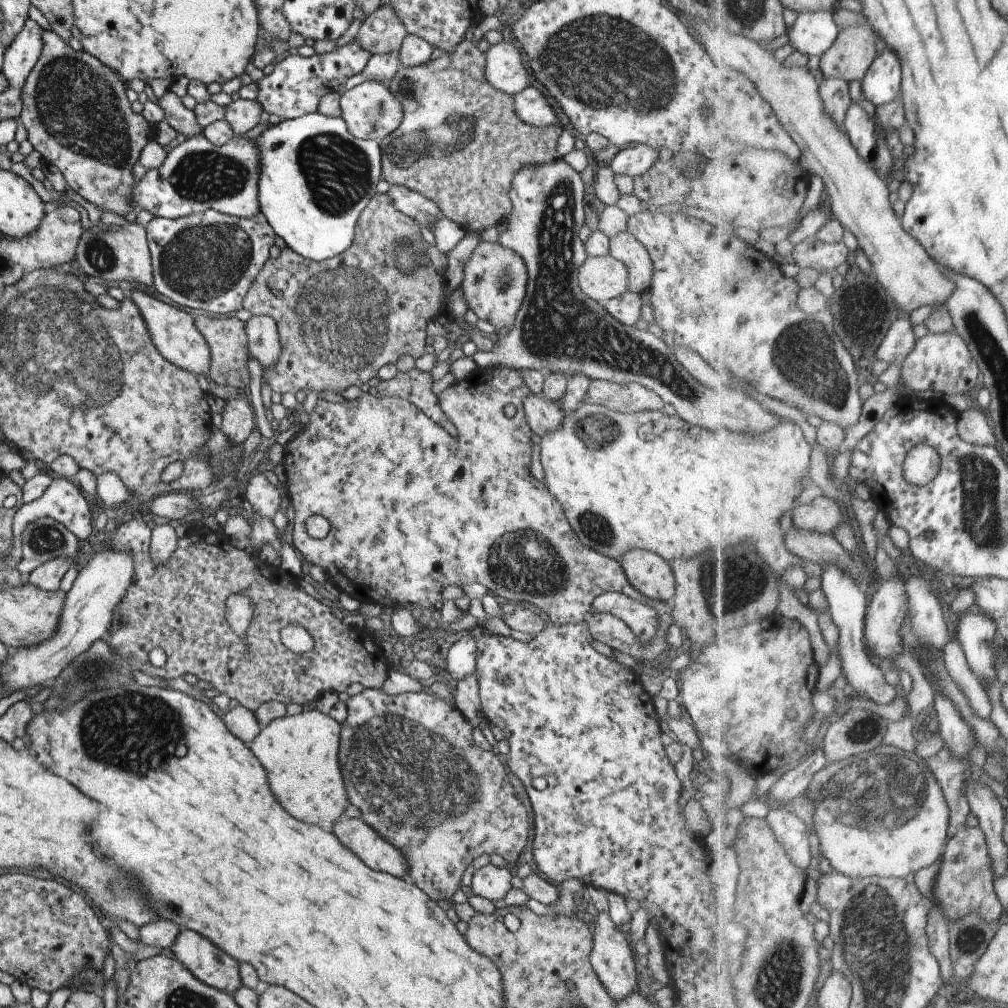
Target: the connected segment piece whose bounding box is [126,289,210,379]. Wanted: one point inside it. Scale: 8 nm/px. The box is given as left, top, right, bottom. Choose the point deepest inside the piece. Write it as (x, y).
(173, 333)

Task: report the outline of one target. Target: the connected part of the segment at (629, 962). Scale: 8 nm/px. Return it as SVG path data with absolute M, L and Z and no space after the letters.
M601 911L594 919L594 930L592 933L592 948L590 950L589 961L595 976L599 979L603 988L613 1001L619 1002L623 998L628 998L629 994L638 988L641 976L641 966L633 951L632 944L627 936L615 928L615 924L609 920L606 911Z

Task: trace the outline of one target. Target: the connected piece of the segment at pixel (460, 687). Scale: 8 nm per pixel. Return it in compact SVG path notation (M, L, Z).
M469 674L455 684L455 702L453 706L461 712L465 720L472 727L477 727L480 722L481 712L478 699L478 684L474 674Z

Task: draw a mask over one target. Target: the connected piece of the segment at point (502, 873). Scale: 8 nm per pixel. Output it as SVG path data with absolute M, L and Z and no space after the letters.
M491 863L474 870L470 888L474 895L487 900L499 900L505 898L511 886L510 867L496 867Z

